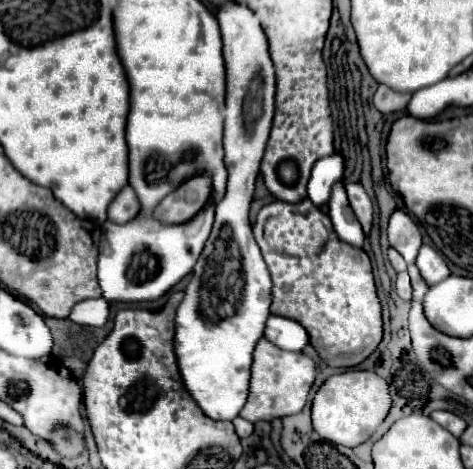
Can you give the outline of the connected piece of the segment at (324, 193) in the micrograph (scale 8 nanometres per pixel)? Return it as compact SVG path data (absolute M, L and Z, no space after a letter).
M332 154L326 158L320 158L314 168L308 182L308 198L322 206L330 200L332 186L344 178L344 160L340 154Z

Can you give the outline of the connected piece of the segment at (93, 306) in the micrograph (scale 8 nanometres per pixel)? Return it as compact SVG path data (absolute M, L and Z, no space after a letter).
M96 298L96 300L84 300L84 302L78 302L70 316L68 316L72 322L80 324L80 326L94 326L94 328L100 328L106 324L108 320L108 302L104 298Z

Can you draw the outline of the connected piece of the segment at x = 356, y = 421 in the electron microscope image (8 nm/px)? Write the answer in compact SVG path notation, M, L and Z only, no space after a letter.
M348 370L342 374L330 376L320 386L312 402L312 424L314 424L314 430L326 442L354 448L366 442L374 434L374 430L388 416L390 406L392 406L392 398L388 392L388 382L384 378L368 370Z

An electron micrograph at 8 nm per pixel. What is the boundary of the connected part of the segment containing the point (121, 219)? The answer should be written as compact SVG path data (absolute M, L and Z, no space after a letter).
M124 186L108 206L108 220L116 224L126 224L138 212L140 212L140 202L136 198L136 192L132 190L132 186Z

